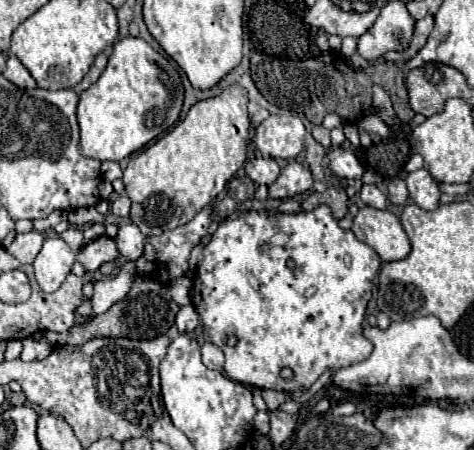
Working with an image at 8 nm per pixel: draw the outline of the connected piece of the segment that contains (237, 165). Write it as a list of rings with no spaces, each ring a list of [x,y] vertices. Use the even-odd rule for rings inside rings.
[[[231,85],[221,95],[195,103],[187,117],[173,131],[161,137],[153,147],[147,147],[137,157],[133,157],[123,171],[125,193],[131,199],[131,223],[135,223],[143,235],[159,235],[191,221],[207,203],[217,199],[227,181],[243,167],[247,157],[247,131],[247,91],[243,87]]]

